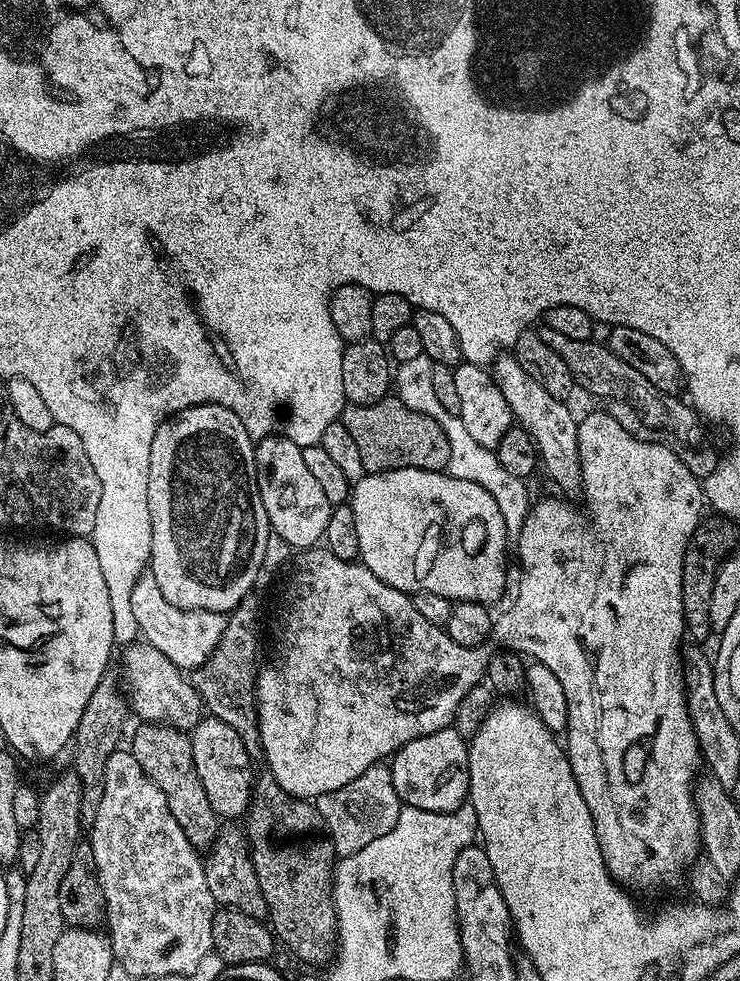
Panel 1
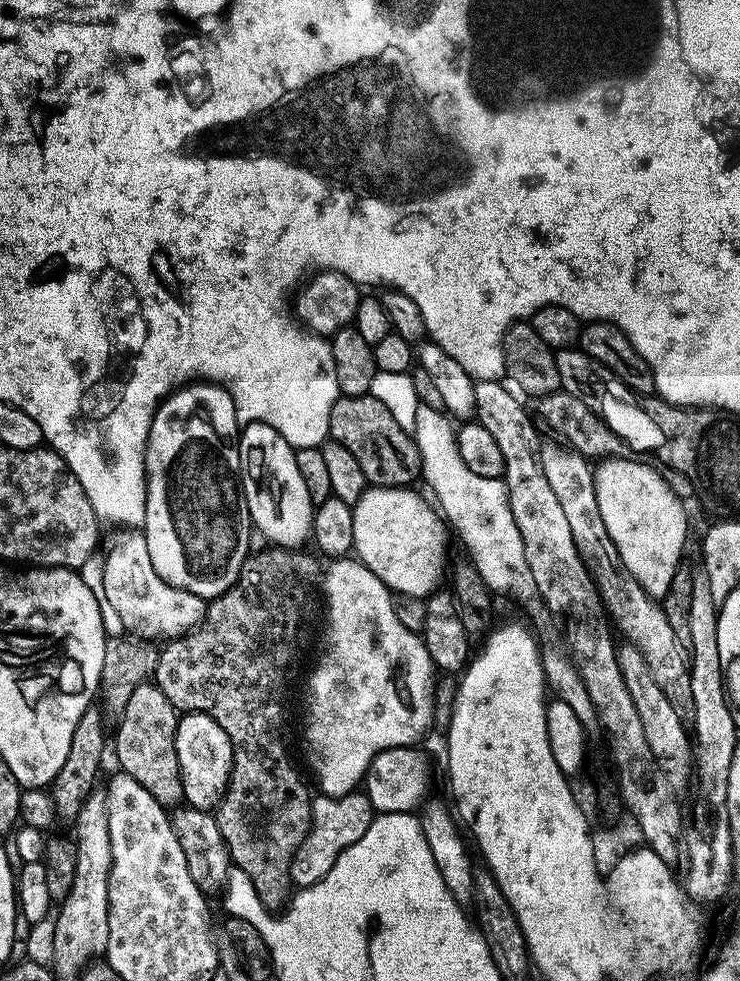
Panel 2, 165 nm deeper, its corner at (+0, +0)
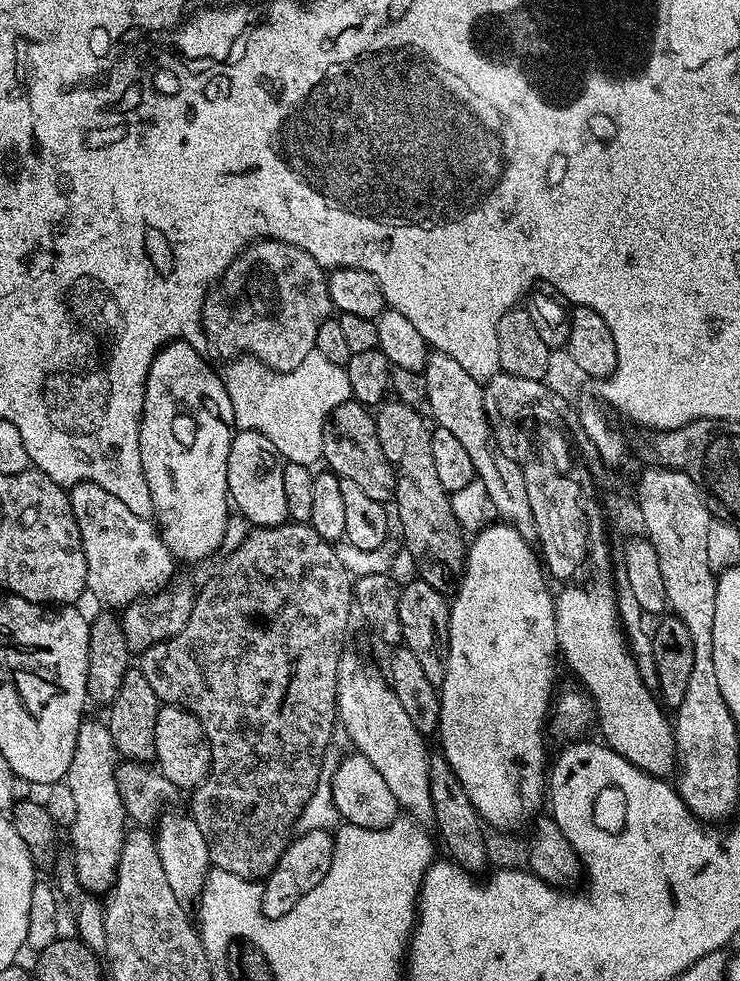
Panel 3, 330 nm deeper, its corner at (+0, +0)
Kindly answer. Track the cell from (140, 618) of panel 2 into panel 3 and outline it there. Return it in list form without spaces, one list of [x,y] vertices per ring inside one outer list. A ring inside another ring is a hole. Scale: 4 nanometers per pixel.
[[[94,482],[71,485],[70,499],[86,554],[89,593],[93,592],[102,603],[123,610],[135,600],[168,587],[173,579],[174,557],[160,536],[159,527],[149,517],[148,521],[147,515],[130,510],[126,502]]]

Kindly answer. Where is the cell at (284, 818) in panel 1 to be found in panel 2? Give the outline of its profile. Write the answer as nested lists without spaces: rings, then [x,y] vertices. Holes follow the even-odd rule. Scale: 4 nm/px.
[[[270,546],[261,552],[249,554],[244,559],[242,570],[234,583],[222,595],[207,601],[204,617],[201,618],[199,624],[184,633],[183,636],[169,639],[165,643],[168,645],[163,645],[160,648],[160,657],[158,658],[158,666],[154,677],[154,682],[160,687],[162,694],[166,694],[166,698],[170,698],[170,702],[181,713],[204,712],[210,718],[214,718],[214,722],[218,722],[218,726],[222,726],[222,730],[226,730],[226,738],[230,738],[230,746],[232,747],[232,773],[228,779],[228,788],[224,791],[223,798],[220,799],[219,804],[214,809],[214,815],[218,822],[218,830],[228,847],[229,861],[235,867],[241,868],[246,874],[246,878],[250,878],[258,898],[263,904],[269,906],[280,903],[280,905],[283,905],[289,899],[294,888],[291,880],[291,862],[302,844],[309,839],[312,826],[312,801],[314,796],[313,793],[308,793],[308,788],[304,785],[304,780],[300,777],[300,772],[296,769],[291,754],[288,753],[288,744],[284,741],[284,695],[288,692],[288,671],[291,670],[292,663],[295,662],[296,655],[300,652],[300,639],[303,638],[304,631],[307,630],[308,623],[311,622],[312,615],[316,612],[316,599],[319,597],[321,599],[322,596],[322,564],[320,568],[319,562],[310,553],[304,551],[303,547],[278,548]]]

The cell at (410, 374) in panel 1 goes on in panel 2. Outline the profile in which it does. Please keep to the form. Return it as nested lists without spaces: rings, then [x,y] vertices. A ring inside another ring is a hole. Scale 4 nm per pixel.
[[[421,405],[418,408],[416,412],[416,428],[413,432],[413,440],[419,448],[421,479],[425,480],[427,486],[432,490],[435,498],[439,502],[437,502],[437,505],[440,507],[443,517],[450,523],[450,526],[452,522],[453,528],[456,530],[465,548],[468,550],[468,553],[466,554],[469,558],[469,561],[475,566],[475,569],[478,570],[478,574],[481,574],[482,580],[486,582],[488,588],[491,589],[493,593],[500,594],[500,592],[502,592],[504,594],[510,594],[513,596],[513,599],[520,601],[521,598],[530,596],[532,592],[537,592],[537,583],[534,579],[533,571],[526,563],[526,552],[522,543],[522,534],[519,533],[518,524],[516,521],[514,521],[513,511],[510,510],[508,488],[505,486],[503,479],[479,477],[478,474],[474,473],[474,470],[470,470],[470,468],[466,466],[466,462],[462,461],[461,455],[458,454],[455,429],[456,428],[453,424],[453,421],[443,411],[434,410],[424,405]]]

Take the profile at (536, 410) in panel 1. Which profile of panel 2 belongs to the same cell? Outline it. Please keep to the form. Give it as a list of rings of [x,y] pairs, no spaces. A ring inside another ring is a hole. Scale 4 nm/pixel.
[[[554,448],[539,449],[538,455],[542,474],[546,474],[546,482],[550,482],[550,490],[554,490],[562,511],[566,514],[570,534],[574,534],[574,546],[580,552],[598,587],[599,597],[607,613],[614,616],[615,627],[625,635],[646,658],[646,666],[650,666],[650,674],[654,674],[654,682],[662,689],[662,694],[670,701],[670,706],[681,710],[690,710],[694,706],[694,698],[690,694],[689,653],[678,642],[670,622],[666,622],[663,603],[656,604],[653,597],[630,574],[628,564],[622,562],[622,554],[618,546],[614,546],[614,538],[610,538],[610,530],[606,530],[606,522],[602,522],[602,510],[598,510],[598,494],[593,467],[587,459],[575,453],[564,453]]]

